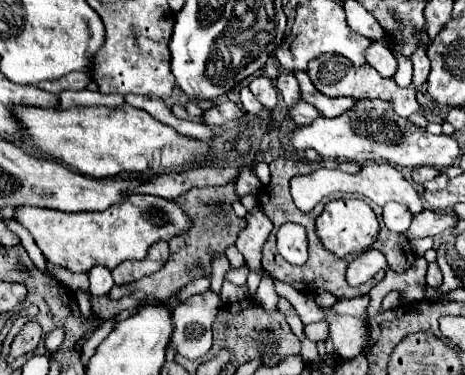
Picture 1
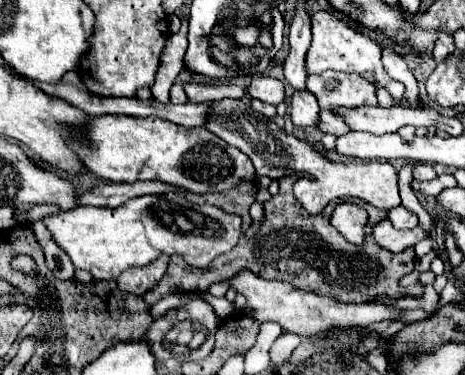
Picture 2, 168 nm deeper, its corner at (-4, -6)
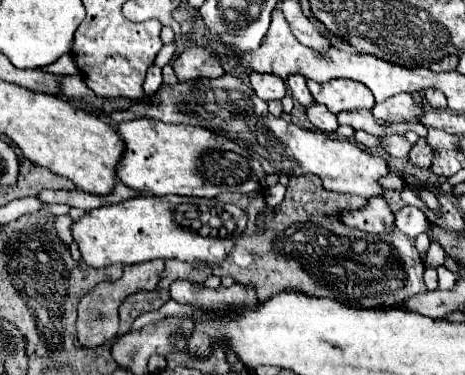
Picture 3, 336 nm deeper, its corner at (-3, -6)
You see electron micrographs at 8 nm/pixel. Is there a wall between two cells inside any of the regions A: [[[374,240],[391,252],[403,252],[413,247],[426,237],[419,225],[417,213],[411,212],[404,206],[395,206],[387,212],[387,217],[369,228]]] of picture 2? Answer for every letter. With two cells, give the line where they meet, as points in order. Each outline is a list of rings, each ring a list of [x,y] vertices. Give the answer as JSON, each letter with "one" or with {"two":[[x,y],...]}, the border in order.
{"A":{"two":[[387,217],[398,229],[411,229],[419,225]]}}

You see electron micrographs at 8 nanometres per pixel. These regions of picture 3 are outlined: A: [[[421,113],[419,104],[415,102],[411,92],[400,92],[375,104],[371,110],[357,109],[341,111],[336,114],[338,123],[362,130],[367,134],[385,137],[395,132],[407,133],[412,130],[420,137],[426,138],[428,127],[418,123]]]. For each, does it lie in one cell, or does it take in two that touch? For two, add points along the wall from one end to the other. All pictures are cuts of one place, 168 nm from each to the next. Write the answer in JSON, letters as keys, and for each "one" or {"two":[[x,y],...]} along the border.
{"A":{"two":[[371,110],[371,113],[380,121],[417,123]]}}

